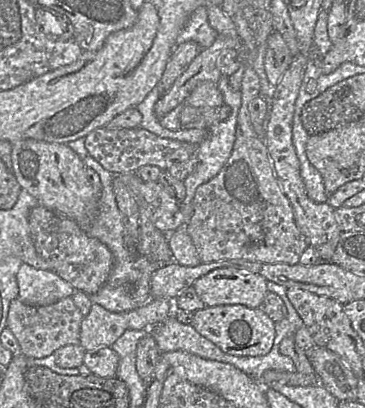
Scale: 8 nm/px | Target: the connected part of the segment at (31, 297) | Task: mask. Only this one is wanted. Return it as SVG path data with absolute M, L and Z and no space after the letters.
M22 264L16 275L18 298L27 304L44 306L70 297L76 290L70 283L49 269Z

